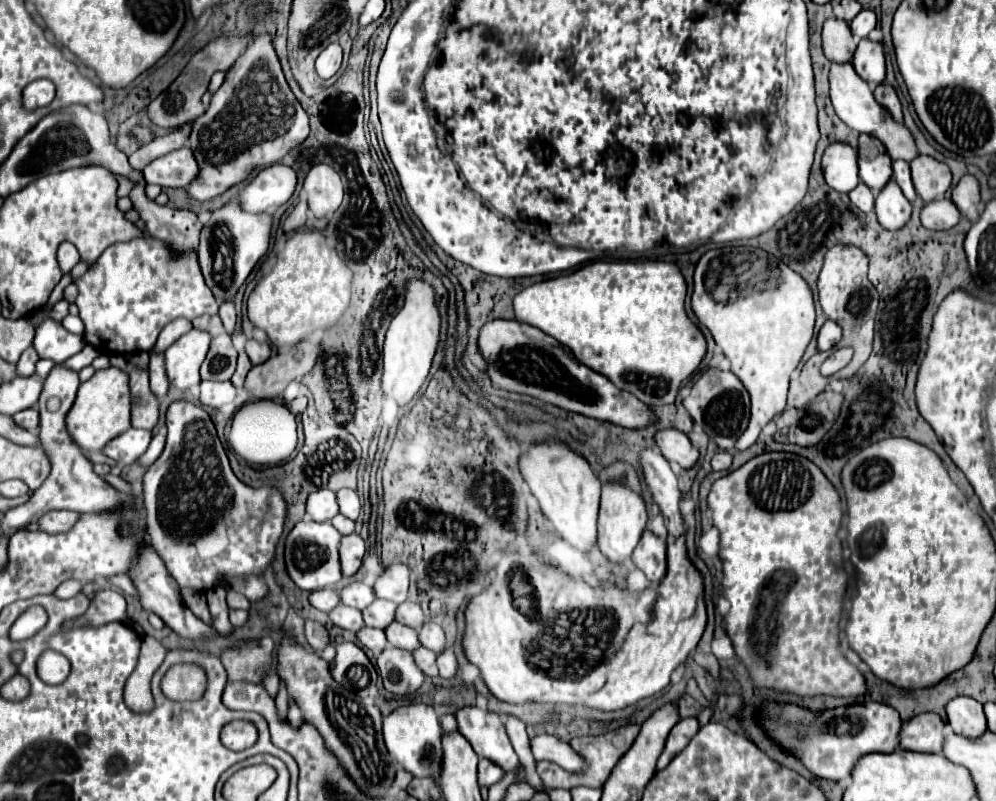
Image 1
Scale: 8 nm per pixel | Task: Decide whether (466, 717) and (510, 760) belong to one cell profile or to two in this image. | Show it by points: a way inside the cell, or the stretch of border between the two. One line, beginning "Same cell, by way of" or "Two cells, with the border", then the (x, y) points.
Same cell, by way of (467, 730)

